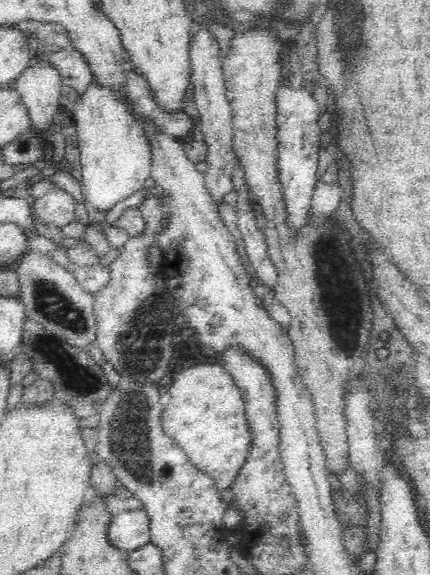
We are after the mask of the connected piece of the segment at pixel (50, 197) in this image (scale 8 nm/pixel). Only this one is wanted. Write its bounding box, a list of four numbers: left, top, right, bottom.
[30,183,75,228]

